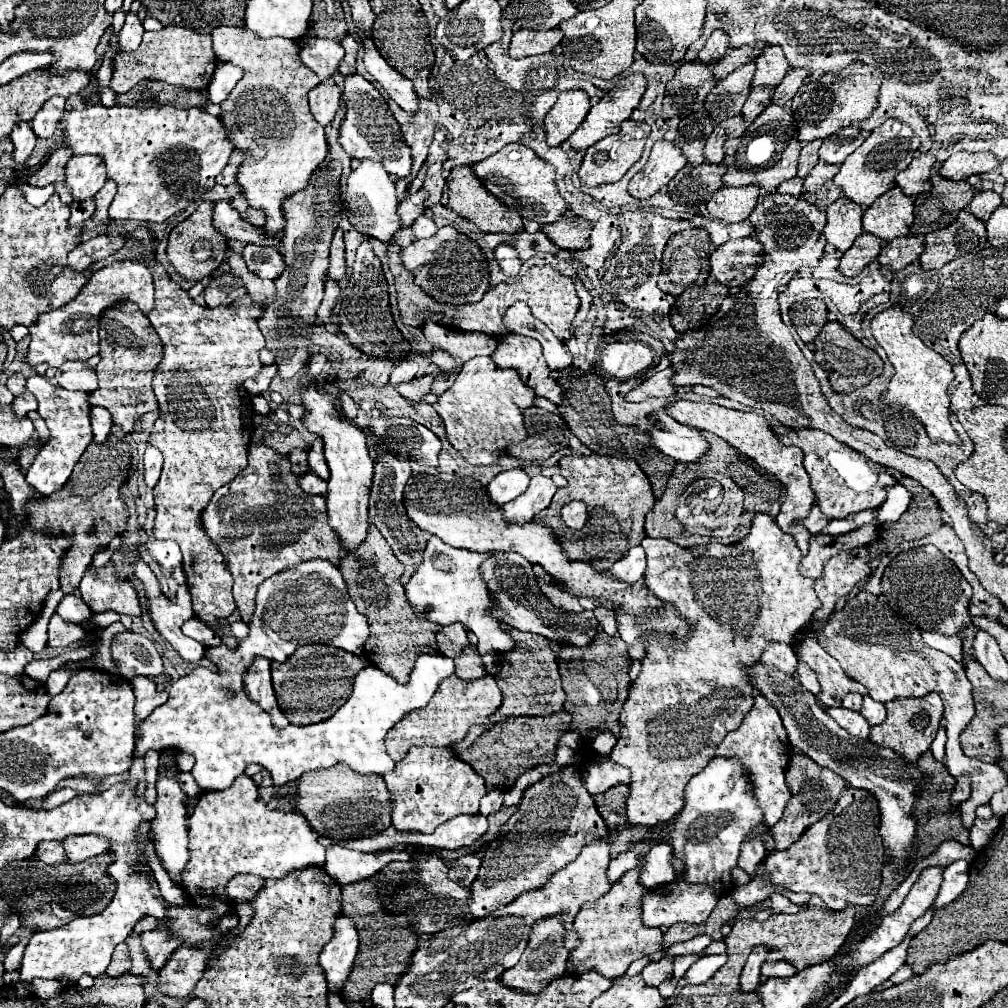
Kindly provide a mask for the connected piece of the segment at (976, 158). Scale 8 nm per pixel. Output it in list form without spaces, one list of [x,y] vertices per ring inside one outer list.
[[[956,152],[942,166],[940,176],[948,180],[966,180],[972,174],[988,172],[998,166],[998,160],[992,152]]]

